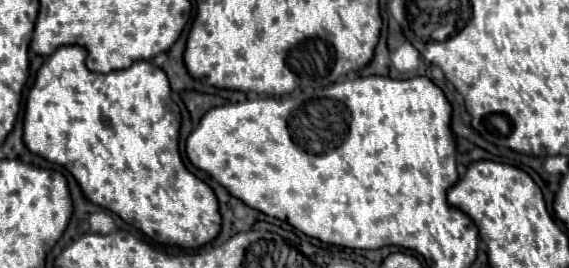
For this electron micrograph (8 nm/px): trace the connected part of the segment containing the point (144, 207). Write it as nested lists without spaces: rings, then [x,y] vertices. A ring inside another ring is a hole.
[[[61,46],[41,66],[25,106],[23,140],[27,148],[49,162],[67,168],[91,202],[119,214],[151,240],[183,248],[199,248],[211,242],[221,230],[219,202],[211,186],[191,174],[181,160],[181,110],[171,100],[167,74],[145,60],[135,62],[125,70],[99,74],[85,66],[85,58],[87,50],[83,46]],[[105,116],[111,120],[109,126],[103,124]]]

